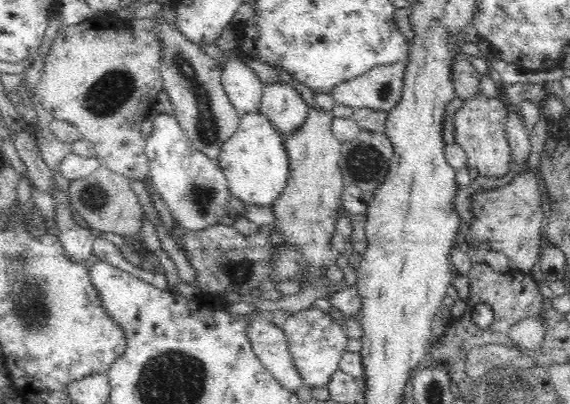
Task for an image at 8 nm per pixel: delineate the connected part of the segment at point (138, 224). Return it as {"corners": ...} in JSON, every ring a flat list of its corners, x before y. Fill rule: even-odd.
{"corners":[[100,164,91,176,70,183,71,208,82,216,90,229,99,230,119,241,123,236,135,237,142,228,144,211,130,184,131,180,126,176,118,175]]}

